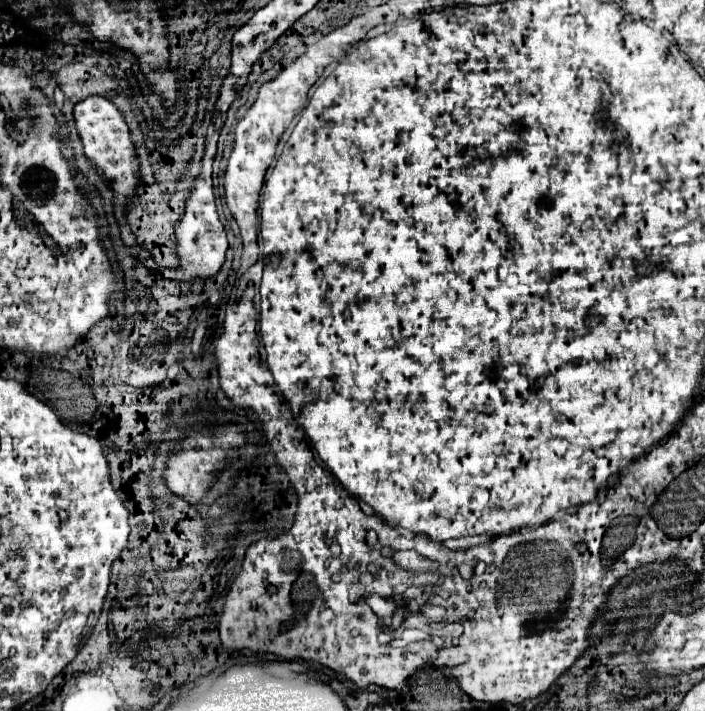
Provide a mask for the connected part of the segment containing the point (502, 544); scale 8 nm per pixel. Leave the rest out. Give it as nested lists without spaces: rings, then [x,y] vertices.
[[[507,536],[497,537],[493,541],[493,552],[494,552],[494,560],[493,564],[495,568],[500,569],[500,565],[502,565],[502,561],[504,561],[504,557],[508,554],[512,546],[507,545],[506,543]]]

